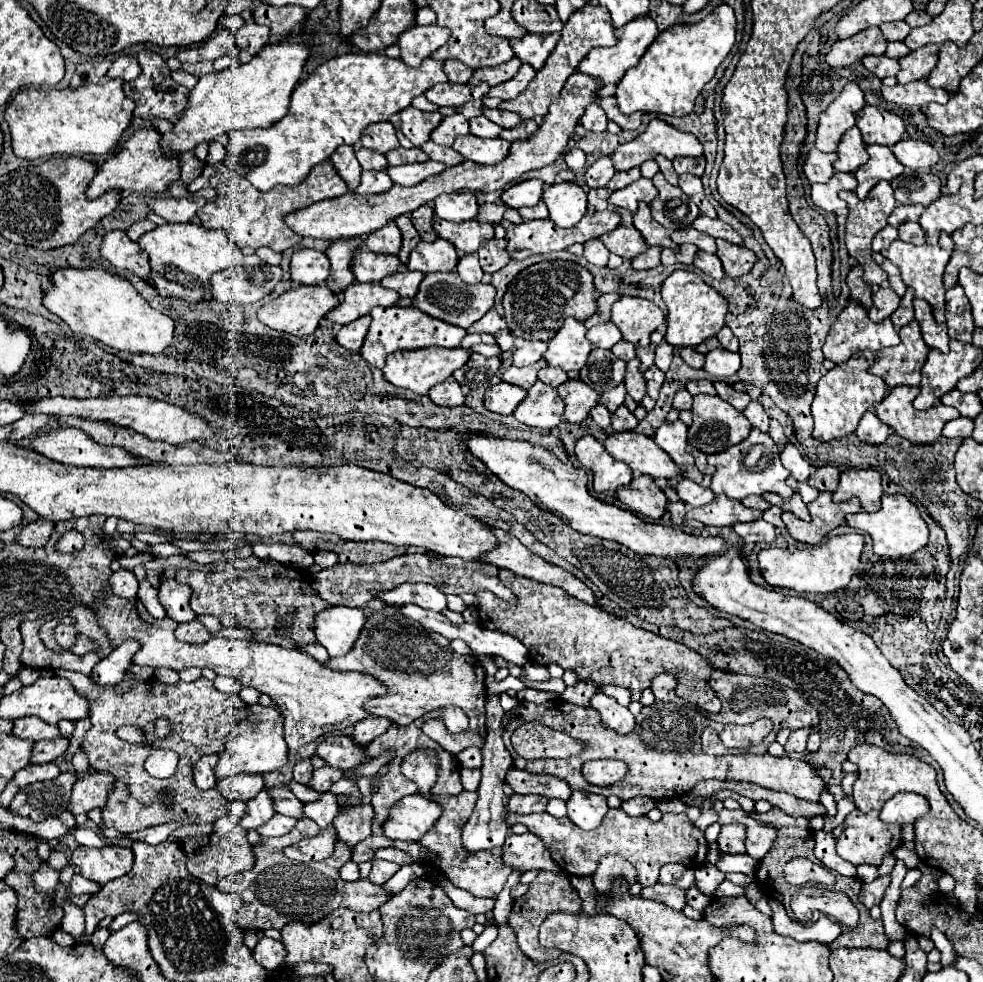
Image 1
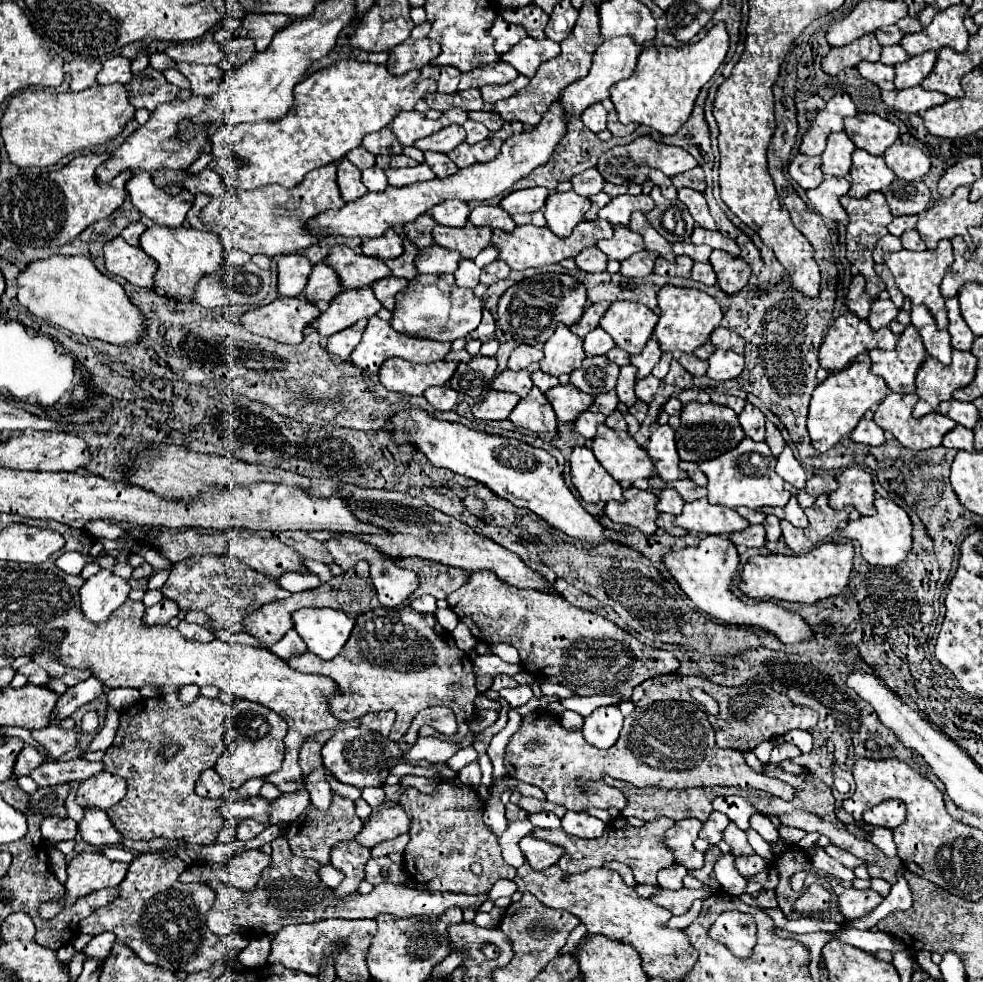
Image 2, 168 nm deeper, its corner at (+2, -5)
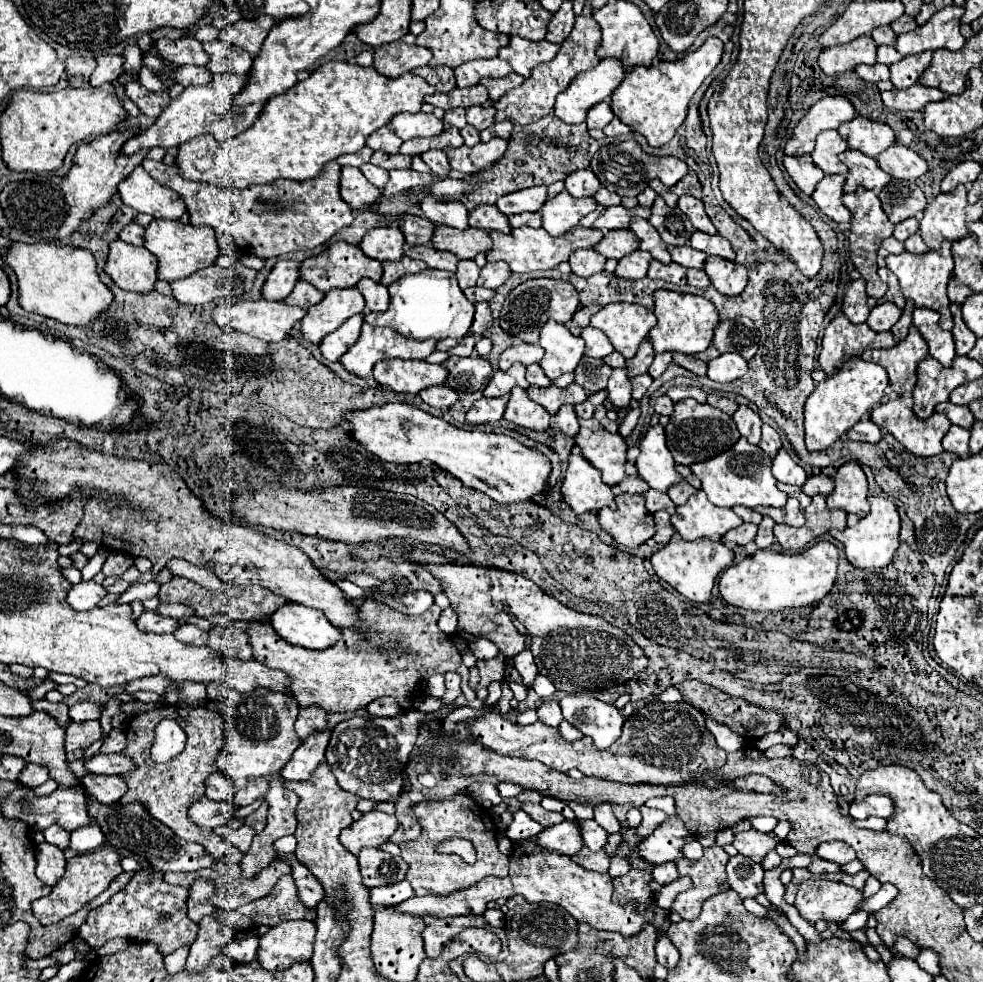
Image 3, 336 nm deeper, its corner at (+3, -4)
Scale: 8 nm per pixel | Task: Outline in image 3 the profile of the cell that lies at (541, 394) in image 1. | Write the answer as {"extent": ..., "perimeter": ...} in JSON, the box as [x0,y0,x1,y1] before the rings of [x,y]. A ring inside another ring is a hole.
{"extent":[505,388,551,432],"perimeter":[[[515,388],[511,392],[511,398],[507,402],[507,410],[505,410],[505,418],[517,426],[535,430],[535,432],[545,432],[551,426],[551,416],[549,412],[533,402],[527,394],[527,390],[523,388]]]}

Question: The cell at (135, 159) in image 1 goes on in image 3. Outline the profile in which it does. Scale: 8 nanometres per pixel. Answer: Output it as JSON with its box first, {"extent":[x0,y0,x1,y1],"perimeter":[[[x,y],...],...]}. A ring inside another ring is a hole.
{"extent":[121,72,261,154],"perimeter":[[[227,72],[227,74],[215,76],[215,80],[207,86],[185,88],[181,96],[177,96],[169,102],[169,106],[161,112],[161,116],[155,120],[155,124],[151,128],[143,130],[141,134],[129,138],[125,142],[125,146],[121,148],[121,152],[133,154],[141,148],[155,148],[155,146],[173,150],[173,148],[179,148],[181,144],[193,140],[199,134],[213,134],[217,140],[229,140],[229,138],[237,136],[239,132],[247,130],[255,122],[257,114],[261,112],[261,104],[251,104],[241,110],[237,110],[233,106],[233,98],[241,92],[245,82],[247,82],[247,78]]]}

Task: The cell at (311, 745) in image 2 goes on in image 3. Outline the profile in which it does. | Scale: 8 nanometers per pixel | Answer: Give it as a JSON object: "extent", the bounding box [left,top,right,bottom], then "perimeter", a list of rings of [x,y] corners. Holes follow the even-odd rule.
{"extent":[295,706,327,742],"perimeter":[[[319,706],[301,708],[295,722],[295,732],[301,738],[301,742],[305,742],[311,734],[323,732],[323,730],[327,730],[327,714]]]}

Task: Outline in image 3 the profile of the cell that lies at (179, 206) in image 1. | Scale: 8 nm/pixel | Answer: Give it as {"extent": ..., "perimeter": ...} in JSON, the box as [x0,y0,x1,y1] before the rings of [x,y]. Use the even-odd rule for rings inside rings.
{"extent":[119,166,185,220],"perimeter":[[[137,166],[133,174],[119,184],[119,196],[127,206],[151,214],[153,218],[179,220],[185,212],[183,198],[171,188],[157,184],[143,166]]]}

